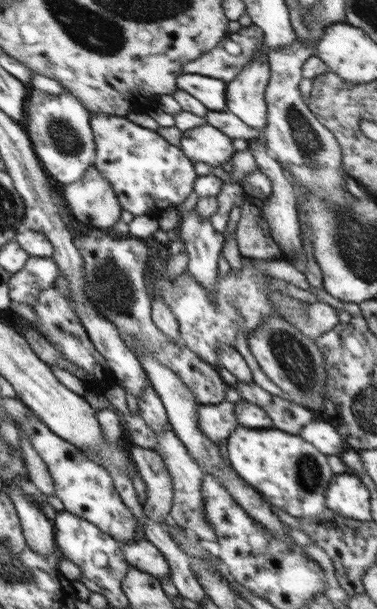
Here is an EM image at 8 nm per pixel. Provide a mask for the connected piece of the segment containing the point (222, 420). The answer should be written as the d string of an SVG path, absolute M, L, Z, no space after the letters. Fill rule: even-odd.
M227 400L216 405L200 404L197 409L197 426L214 443L226 441L239 426L235 416L235 404Z

